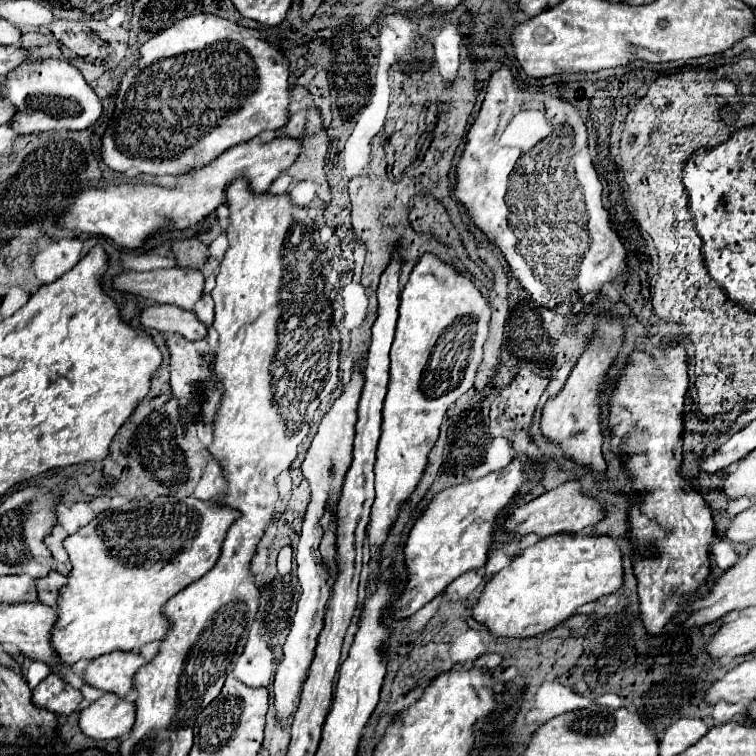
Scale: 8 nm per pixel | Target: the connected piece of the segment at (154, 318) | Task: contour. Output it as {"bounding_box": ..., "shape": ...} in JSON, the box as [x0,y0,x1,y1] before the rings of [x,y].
{"bounding_box":[140,305,208,341],"shape":[[[154,305],[144,309],[140,317],[142,325],[148,329],[156,329],[160,333],[180,333],[190,341],[204,339],[208,335],[208,327],[198,321],[192,311],[184,311],[176,305]]]}

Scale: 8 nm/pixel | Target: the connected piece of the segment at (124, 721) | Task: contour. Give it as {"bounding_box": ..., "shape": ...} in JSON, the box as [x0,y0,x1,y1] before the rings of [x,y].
{"bounding_box":[80,693,136,739],"shape":[[[106,693],[80,711],[80,729],[92,739],[122,739],[134,727],[136,705],[114,693]]]}

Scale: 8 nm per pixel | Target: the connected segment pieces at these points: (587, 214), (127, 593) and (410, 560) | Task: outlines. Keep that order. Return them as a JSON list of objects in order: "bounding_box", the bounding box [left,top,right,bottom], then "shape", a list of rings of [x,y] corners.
[{"bounding_box":[456,65,626,307],"shape":[[[502,65],[500,69],[496,69],[490,75],[488,87],[486,87],[486,99],[482,101],[480,113],[476,117],[476,121],[472,123],[470,131],[468,131],[468,141],[466,141],[466,149],[464,155],[458,163],[456,169],[458,175],[458,183],[456,183],[456,197],[464,203],[464,207],[468,209],[470,217],[474,219],[476,227],[480,227],[488,239],[496,245],[500,245],[506,261],[512,267],[512,273],[516,279],[520,279],[522,287],[532,295],[532,299],[544,307],[554,307],[558,303],[564,303],[568,299],[576,299],[578,295],[586,295],[586,293],[600,293],[600,287],[604,283],[610,281],[624,281],[624,277],[620,277],[626,271],[626,249],[620,243],[618,235],[612,231],[610,221],[606,219],[606,209],[602,205],[602,183],[598,179],[598,173],[592,165],[592,157],[588,151],[588,133],[586,133],[586,125],[578,113],[578,109],[564,99],[558,97],[550,97],[544,91],[534,91],[534,89],[522,89],[512,73],[512,67]]]},{"bounding_box":[52,493,240,665],"shape":[[[138,493],[136,499],[132,503],[126,503],[122,509],[118,511],[110,511],[110,513],[102,513],[98,515],[94,521],[90,521],[86,527],[82,527],[80,531],[76,531],[74,535],[70,535],[66,541],[64,541],[64,549],[68,551],[70,555],[70,561],[72,561],[72,573],[68,577],[68,585],[62,587],[62,595],[60,595],[60,605],[58,605],[58,623],[54,627],[54,633],[52,633],[52,647],[54,651],[58,653],[60,661],[64,665],[74,665],[76,661],[80,659],[94,659],[94,657],[100,657],[100,655],[106,655],[106,653],[112,653],[112,651],[134,651],[134,649],[140,649],[142,645],[150,643],[150,641],[156,641],[156,639],[164,639],[166,633],[170,631],[170,621],[166,619],[166,615],[162,613],[162,607],[168,603],[168,599],[172,599],[176,593],[180,593],[182,589],[186,589],[190,583],[198,581],[200,577],[204,577],[218,561],[220,557],[220,547],[222,547],[222,541],[230,529],[230,525],[240,517],[240,511],[238,509],[232,509],[228,505],[214,505],[210,501],[200,501],[200,499],[194,499],[194,497],[178,497],[174,501],[174,497],[164,497],[162,493]]]},{"bounding_box":[394,459,528,617],"shape":[[[514,459],[508,467],[494,471],[482,479],[468,481],[462,485],[448,487],[440,491],[422,517],[414,523],[406,541],[406,565],[408,583],[404,595],[394,601],[394,617],[410,617],[442,593],[454,579],[470,569],[482,569],[488,561],[488,551],[494,547],[496,519],[518,495],[520,487],[528,481],[524,463]]]}]

